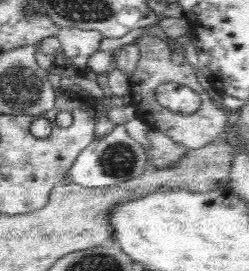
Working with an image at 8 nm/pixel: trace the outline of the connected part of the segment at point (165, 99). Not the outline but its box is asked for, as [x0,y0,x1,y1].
[156,82,201,114]

